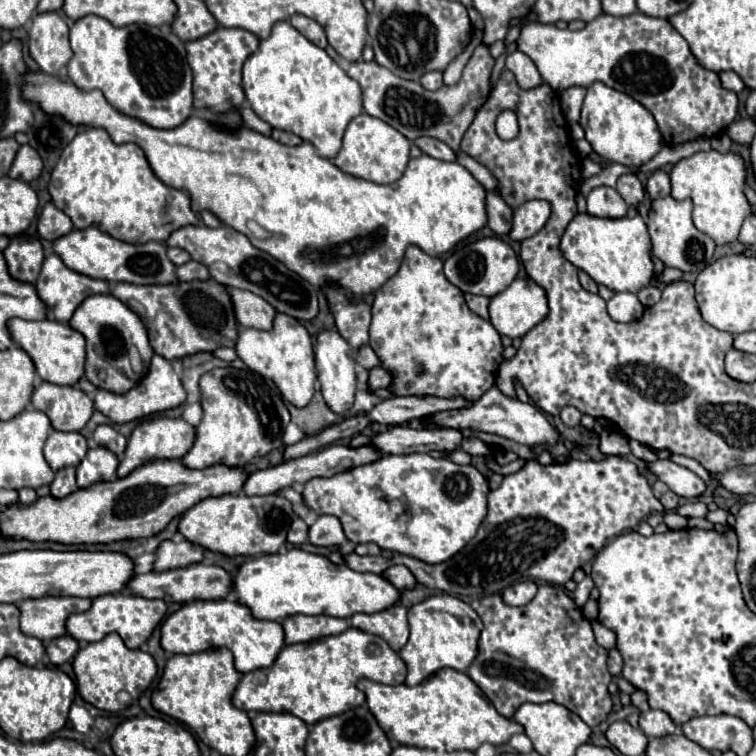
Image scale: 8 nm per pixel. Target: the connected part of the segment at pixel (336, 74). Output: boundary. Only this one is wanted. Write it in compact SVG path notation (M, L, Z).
M287 20L275 22L271 36L263 40L255 54L251 54L243 66L243 90L247 96L247 102L255 110L259 118L269 122L273 128L287 130L303 138L305 142L313 144L317 154L323 158L333 160L337 152L341 150L343 132L351 118L359 116L363 112L361 102L361 86L347 76L347 72L321 48L317 48L313 42L309 42L301 32L297 32Z

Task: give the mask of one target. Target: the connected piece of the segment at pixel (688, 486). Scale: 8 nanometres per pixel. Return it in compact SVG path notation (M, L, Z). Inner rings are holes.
M657 460L657 462L651 464L651 470L677 496L693 498L693 496L701 496L707 490L705 482L697 474L693 474L691 470L687 470L687 468L679 466L679 464L673 464L671 460Z

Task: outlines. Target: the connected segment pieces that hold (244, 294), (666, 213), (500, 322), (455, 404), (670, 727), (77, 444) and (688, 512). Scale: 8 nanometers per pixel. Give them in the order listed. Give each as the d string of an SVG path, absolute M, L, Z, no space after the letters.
M225 288L225 290L231 296L235 320L239 326L249 326L249 328L257 328L257 330L271 328L275 308L267 300L259 298L257 294L249 292L249 290L239 290L239 288Z
M671 196L667 198L659 198L651 202L651 212L649 212L649 234L651 234L651 242L653 242L653 254L671 268L679 268L683 272L699 272L703 270L703 266L709 266L713 262L713 252L715 252L715 242L699 232L691 220L691 212L693 212L693 204L691 200L683 200L677 202Z
M529 278L515 282L489 302L489 322L501 336L521 338L547 316L547 298L543 288Z
M393 396L389 400L379 402L367 418L371 422L387 424L387 426L399 426L407 424L409 420L421 418L421 416L431 416L441 410L453 410L453 408L463 408L469 406L469 402L463 402L463 398L415 398L415 396Z
M647 710L639 716L639 728L649 736L669 736L677 730L675 722L663 710Z
M53 432L45 442L45 460L51 466L53 472L65 468L65 466L79 466L79 462L87 454L87 440L79 432Z
M689 502L689 504L679 506L677 512L687 516L687 518L705 518L709 510L707 510L707 506L703 502Z

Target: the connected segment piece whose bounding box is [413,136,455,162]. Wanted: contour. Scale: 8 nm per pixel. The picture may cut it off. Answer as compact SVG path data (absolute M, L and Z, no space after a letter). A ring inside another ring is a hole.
M421 136L421 138L417 138L417 140L413 140L413 144L423 152L423 154L427 154L427 156L433 156L433 158L437 158L437 160L455 160L455 154L453 154L453 150L445 144L445 142L441 142L441 140L437 140L437 138L427 138L427 136Z

